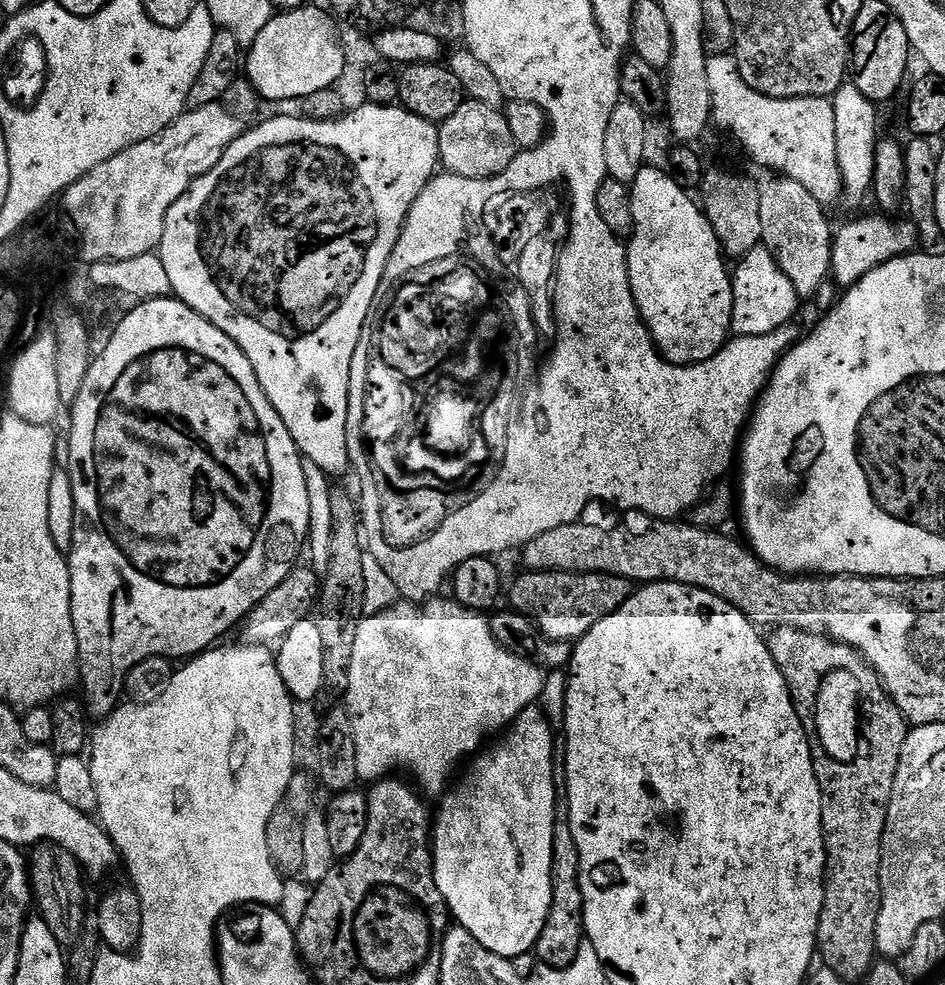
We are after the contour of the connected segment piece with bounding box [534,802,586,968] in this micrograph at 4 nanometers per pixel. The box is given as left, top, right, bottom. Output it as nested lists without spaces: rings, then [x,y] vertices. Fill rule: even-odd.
[[[560,802],[556,806],[556,825],[552,843],[552,905],[546,918],[546,926],[534,949],[541,965],[550,968],[568,968],[580,949],[584,935],[584,899],[580,889],[580,859],[578,846],[574,846],[574,834],[568,825],[568,805]]]

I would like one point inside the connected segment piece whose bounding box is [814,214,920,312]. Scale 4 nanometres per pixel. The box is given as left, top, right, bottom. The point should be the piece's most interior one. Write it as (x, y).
(861, 245)

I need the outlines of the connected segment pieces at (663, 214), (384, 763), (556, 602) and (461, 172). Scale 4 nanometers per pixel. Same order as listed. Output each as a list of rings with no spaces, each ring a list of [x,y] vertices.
[[[663,167],[641,168],[630,185],[634,230],[632,239],[627,241],[628,273],[630,290],[638,306],[644,325],[652,335],[657,352],[672,364],[701,364],[730,339],[732,310],[732,276],[727,268],[726,257],[719,238],[710,226],[703,207],[691,200],[689,193]]]
[[[433,598],[420,603],[397,602],[384,612],[365,615],[358,626],[358,638],[354,638],[354,658],[350,658],[350,674],[346,689],[346,695],[348,695],[346,707],[350,714],[350,726],[354,730],[354,746],[358,746],[360,780],[375,782],[395,773],[392,772],[395,768],[405,768],[409,772],[407,775],[418,785],[419,791],[428,798],[436,795],[439,797],[449,787],[448,775],[459,766],[460,760],[466,759],[467,761],[473,754],[479,753],[485,747],[484,739],[487,736],[492,736],[495,732],[503,733],[520,717],[522,710],[533,707],[539,701],[545,677],[541,668],[534,666],[523,656],[515,656],[510,654],[510,650],[498,646],[492,633],[492,621],[487,615],[470,612],[467,608],[457,604],[455,599],[440,599]]]
[[[525,571],[512,584],[512,589],[507,589],[506,600],[510,603],[511,611],[520,612],[526,618],[533,620],[551,640],[567,640],[575,642],[581,640],[602,618],[614,614],[632,597],[634,591],[633,581],[618,578],[614,574],[598,574],[597,572],[529,572]]]
[[[465,99],[449,120],[439,125],[440,164],[445,173],[462,178],[489,180],[506,170],[514,162],[518,146],[510,126],[500,108],[491,108],[482,102]]]

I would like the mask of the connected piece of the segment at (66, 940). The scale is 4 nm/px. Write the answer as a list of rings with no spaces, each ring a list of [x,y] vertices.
[[[55,846],[36,850],[30,856],[30,879],[32,894],[38,915],[50,926],[54,938],[58,938],[61,946],[71,946],[81,939],[85,931],[84,925],[84,880],[82,866],[65,848]]]

